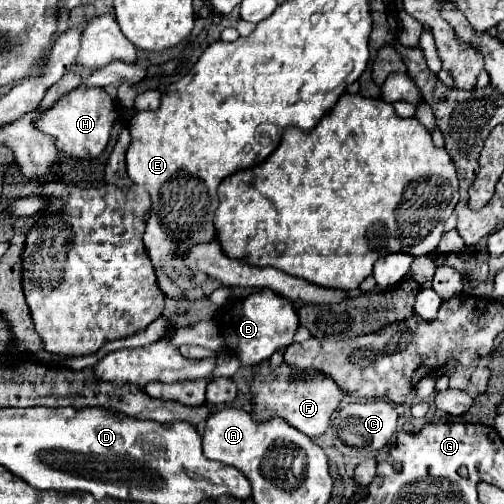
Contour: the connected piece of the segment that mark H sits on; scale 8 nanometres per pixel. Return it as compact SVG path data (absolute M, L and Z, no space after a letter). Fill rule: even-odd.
M76 87L64 97L60 97L50 109L40 111L36 125L40 131L48 133L56 147L74 157L98 157L110 139L112 125L116 121L114 101L108 97L104 87Z

